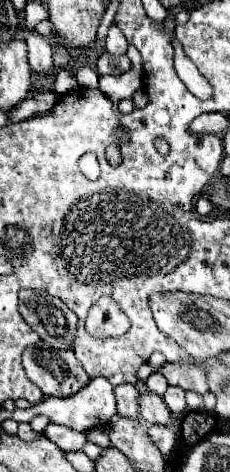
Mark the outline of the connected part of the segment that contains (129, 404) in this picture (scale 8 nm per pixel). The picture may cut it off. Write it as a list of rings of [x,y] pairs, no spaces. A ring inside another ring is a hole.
[[[118,385],[114,387],[114,395],[118,401],[118,413],[122,417],[140,421],[140,411],[138,411],[138,389],[134,385]]]

